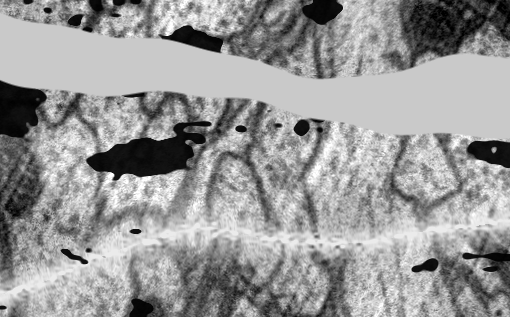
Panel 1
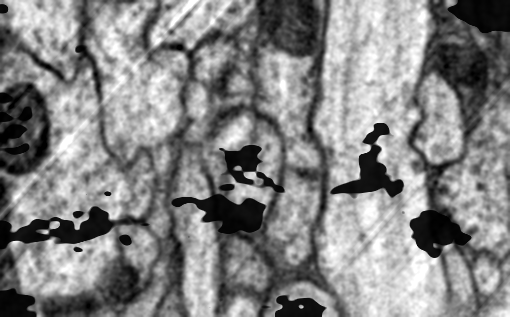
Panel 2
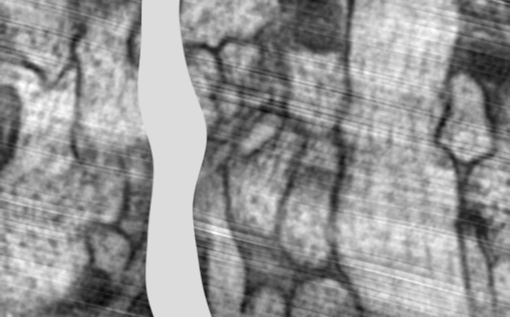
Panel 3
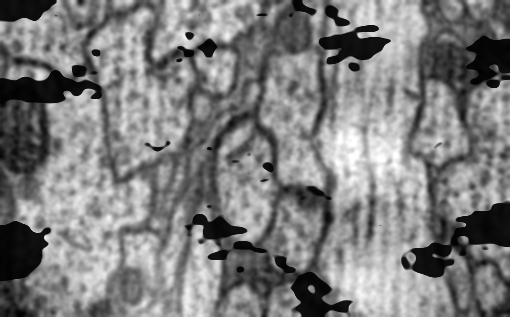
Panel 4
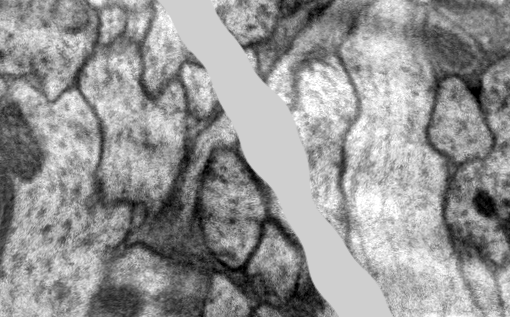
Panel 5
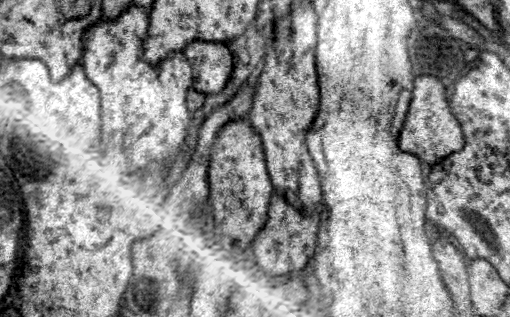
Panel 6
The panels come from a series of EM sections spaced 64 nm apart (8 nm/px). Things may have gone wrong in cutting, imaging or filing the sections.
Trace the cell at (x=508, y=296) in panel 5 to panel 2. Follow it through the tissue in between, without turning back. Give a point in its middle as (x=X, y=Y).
(x=486, y=268)

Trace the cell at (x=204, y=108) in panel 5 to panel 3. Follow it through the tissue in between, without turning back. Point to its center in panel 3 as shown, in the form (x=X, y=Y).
(x=239, y=60)

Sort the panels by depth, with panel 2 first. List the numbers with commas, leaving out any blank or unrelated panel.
2, 3, 4, 6, 1, 5

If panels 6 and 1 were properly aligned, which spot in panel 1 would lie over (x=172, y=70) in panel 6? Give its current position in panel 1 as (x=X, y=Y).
(x=167, y=109)

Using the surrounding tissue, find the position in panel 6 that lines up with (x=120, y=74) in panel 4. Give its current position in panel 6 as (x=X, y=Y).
(x=112, y=67)

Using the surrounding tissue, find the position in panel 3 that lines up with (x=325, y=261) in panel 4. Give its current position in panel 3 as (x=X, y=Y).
(x=344, y=259)

